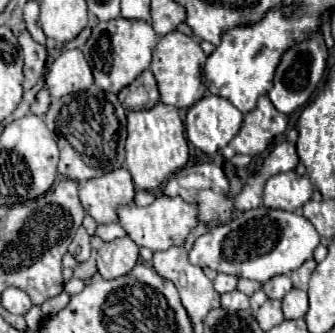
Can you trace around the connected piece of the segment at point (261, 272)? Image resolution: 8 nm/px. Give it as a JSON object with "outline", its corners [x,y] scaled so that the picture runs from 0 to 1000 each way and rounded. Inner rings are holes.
{"outline":[[[767,622],[588,712],[564,760],[564,784],[588,802],[630,802],[654,820],[690,820],[791,850],[821,826],[863,826],[869,814],[893,808],[916,778],[934,778],[934,754],[946,736],[952,706],[904,646]]]}

